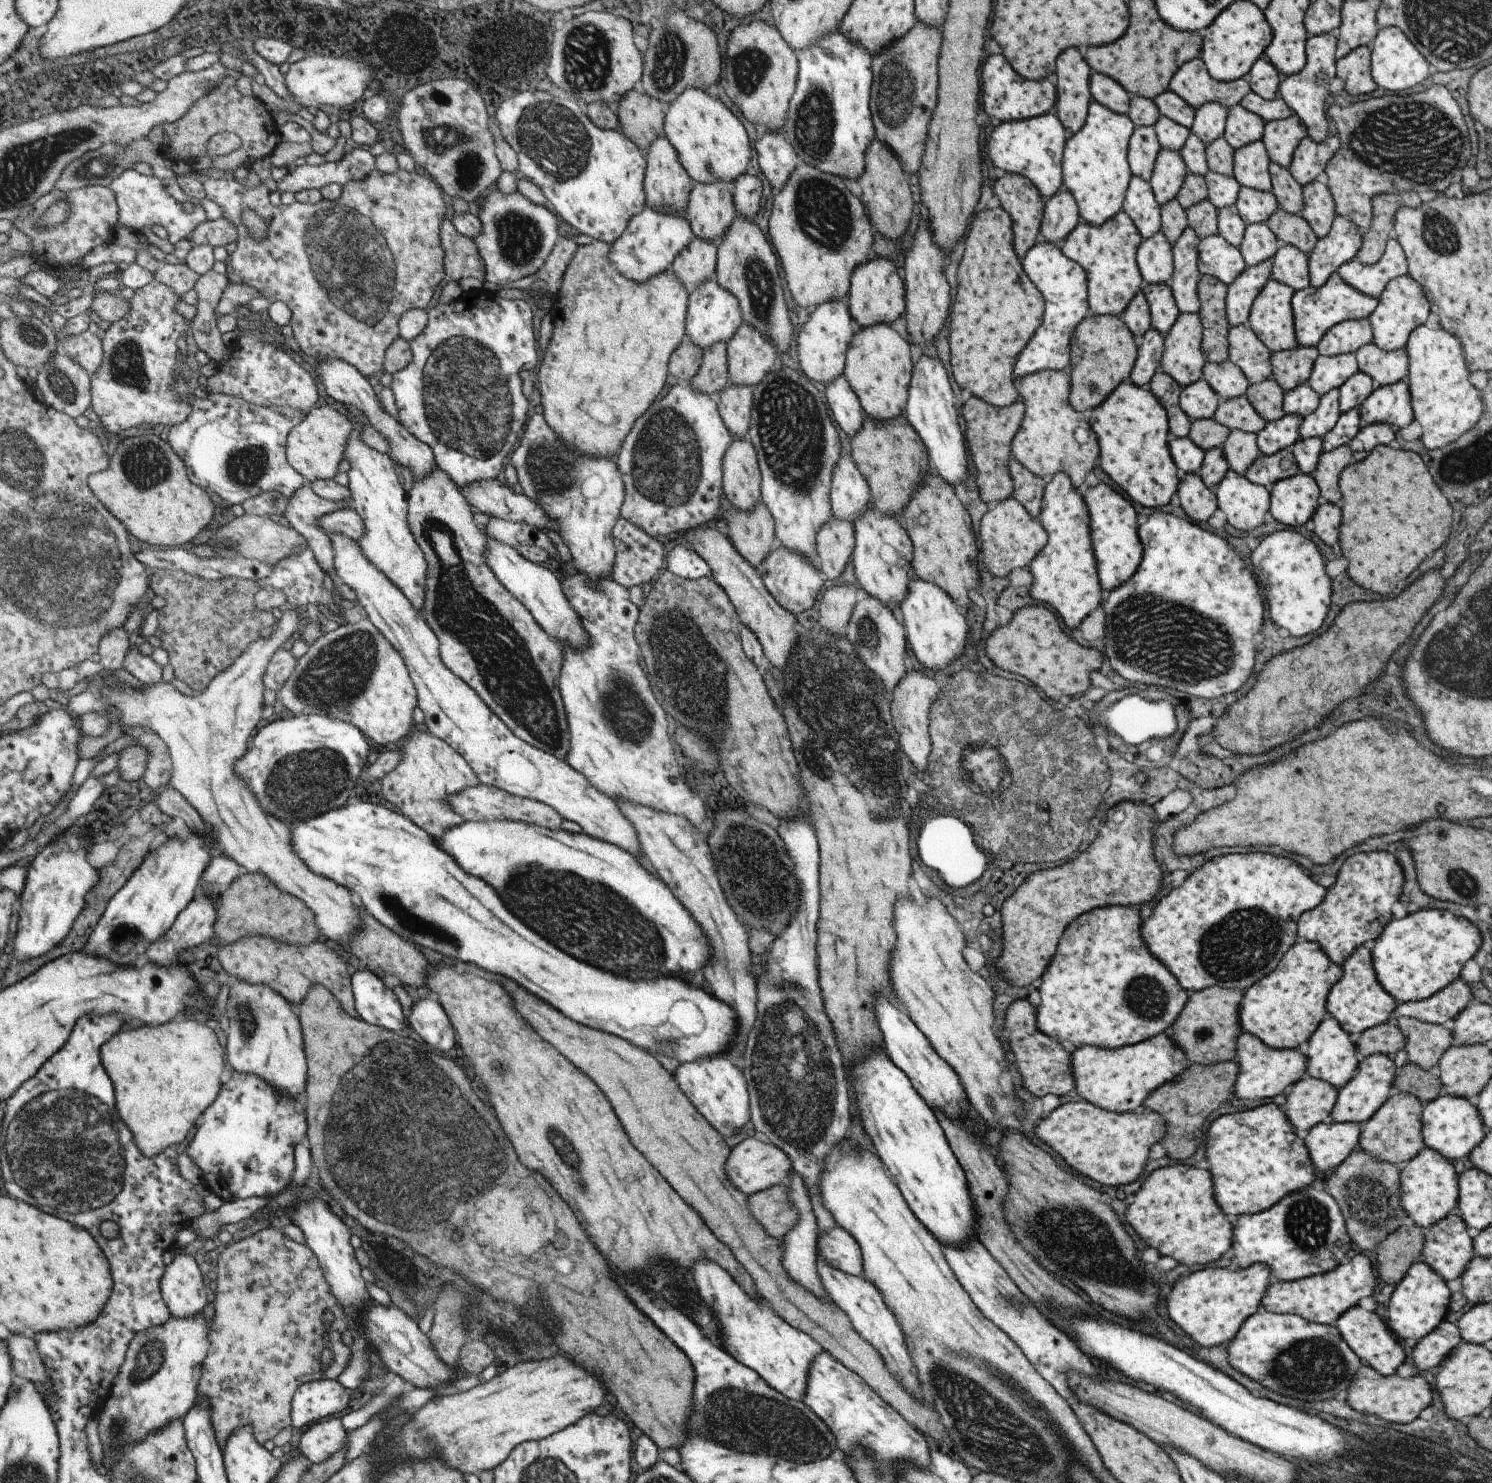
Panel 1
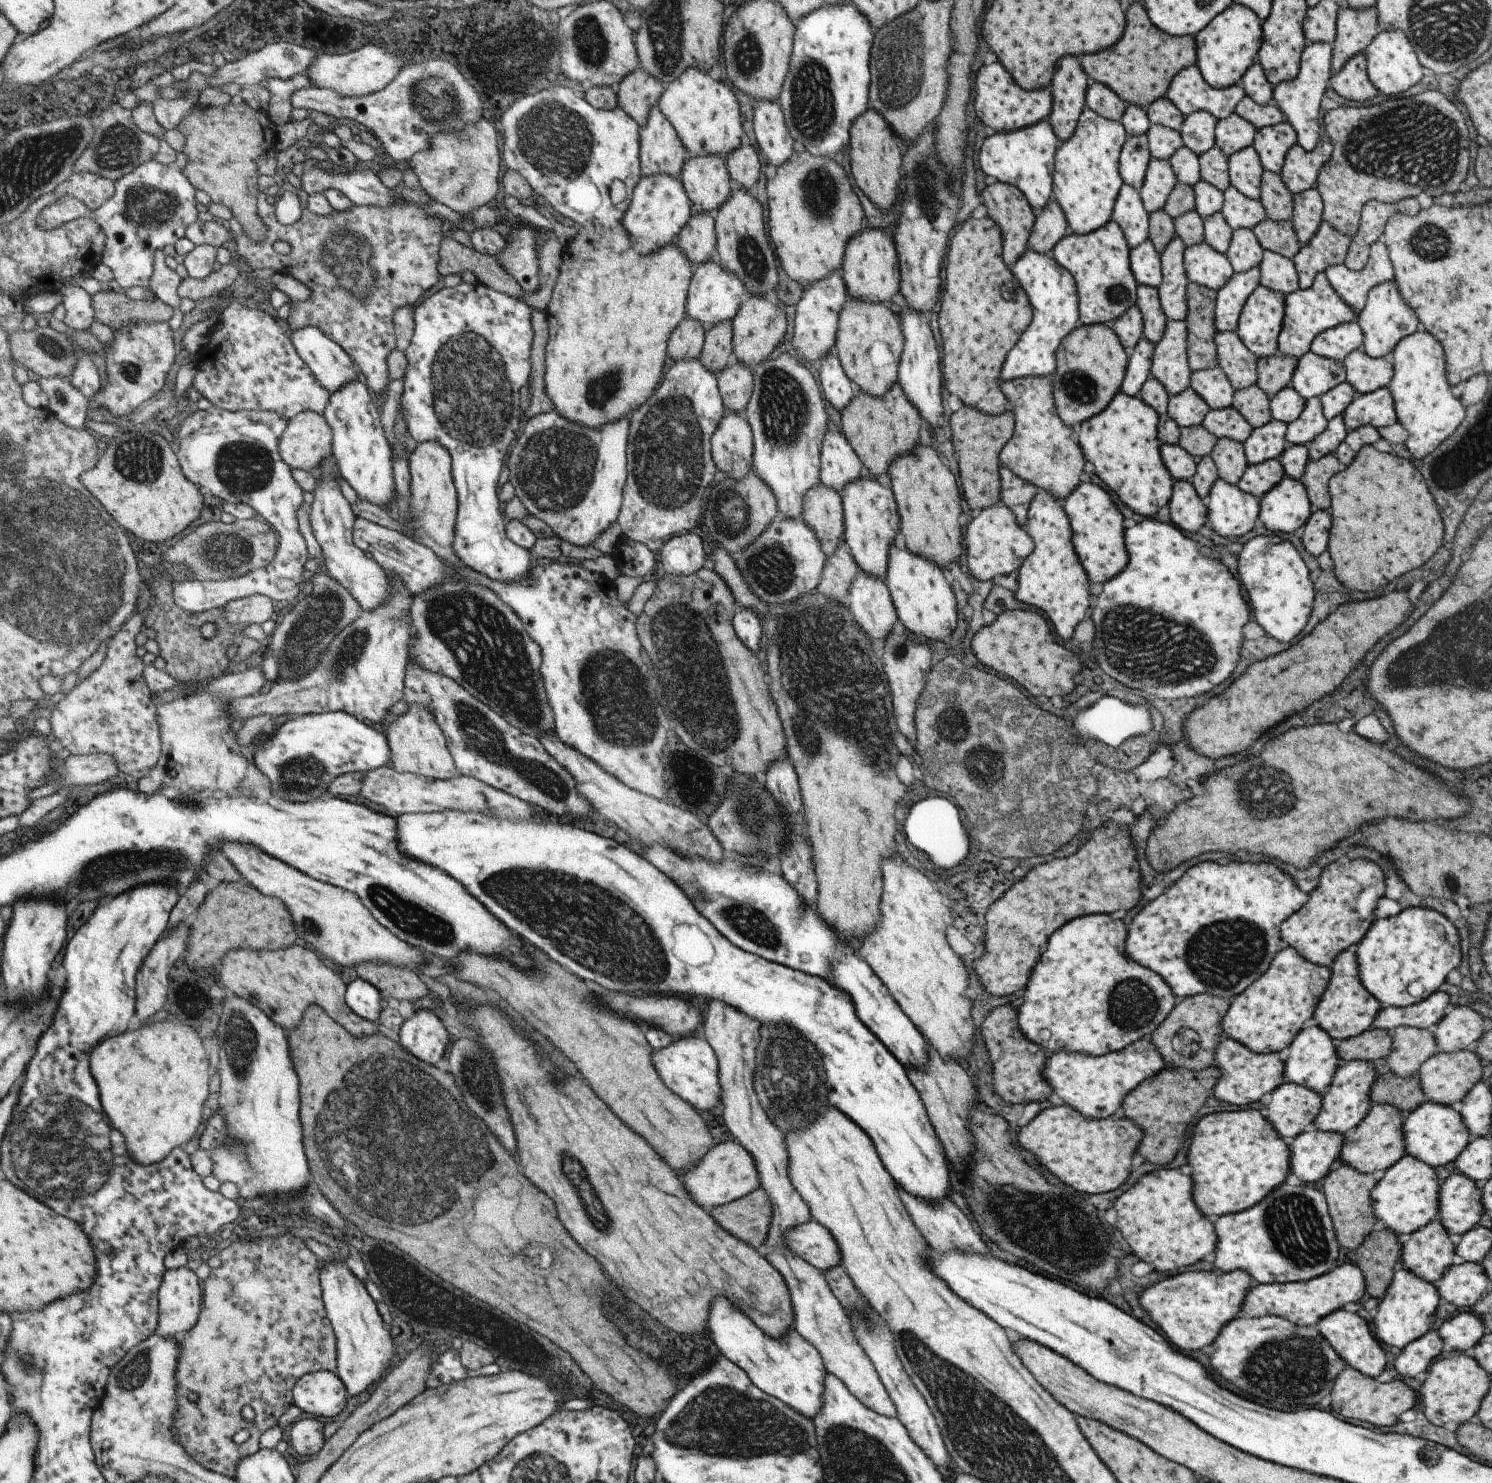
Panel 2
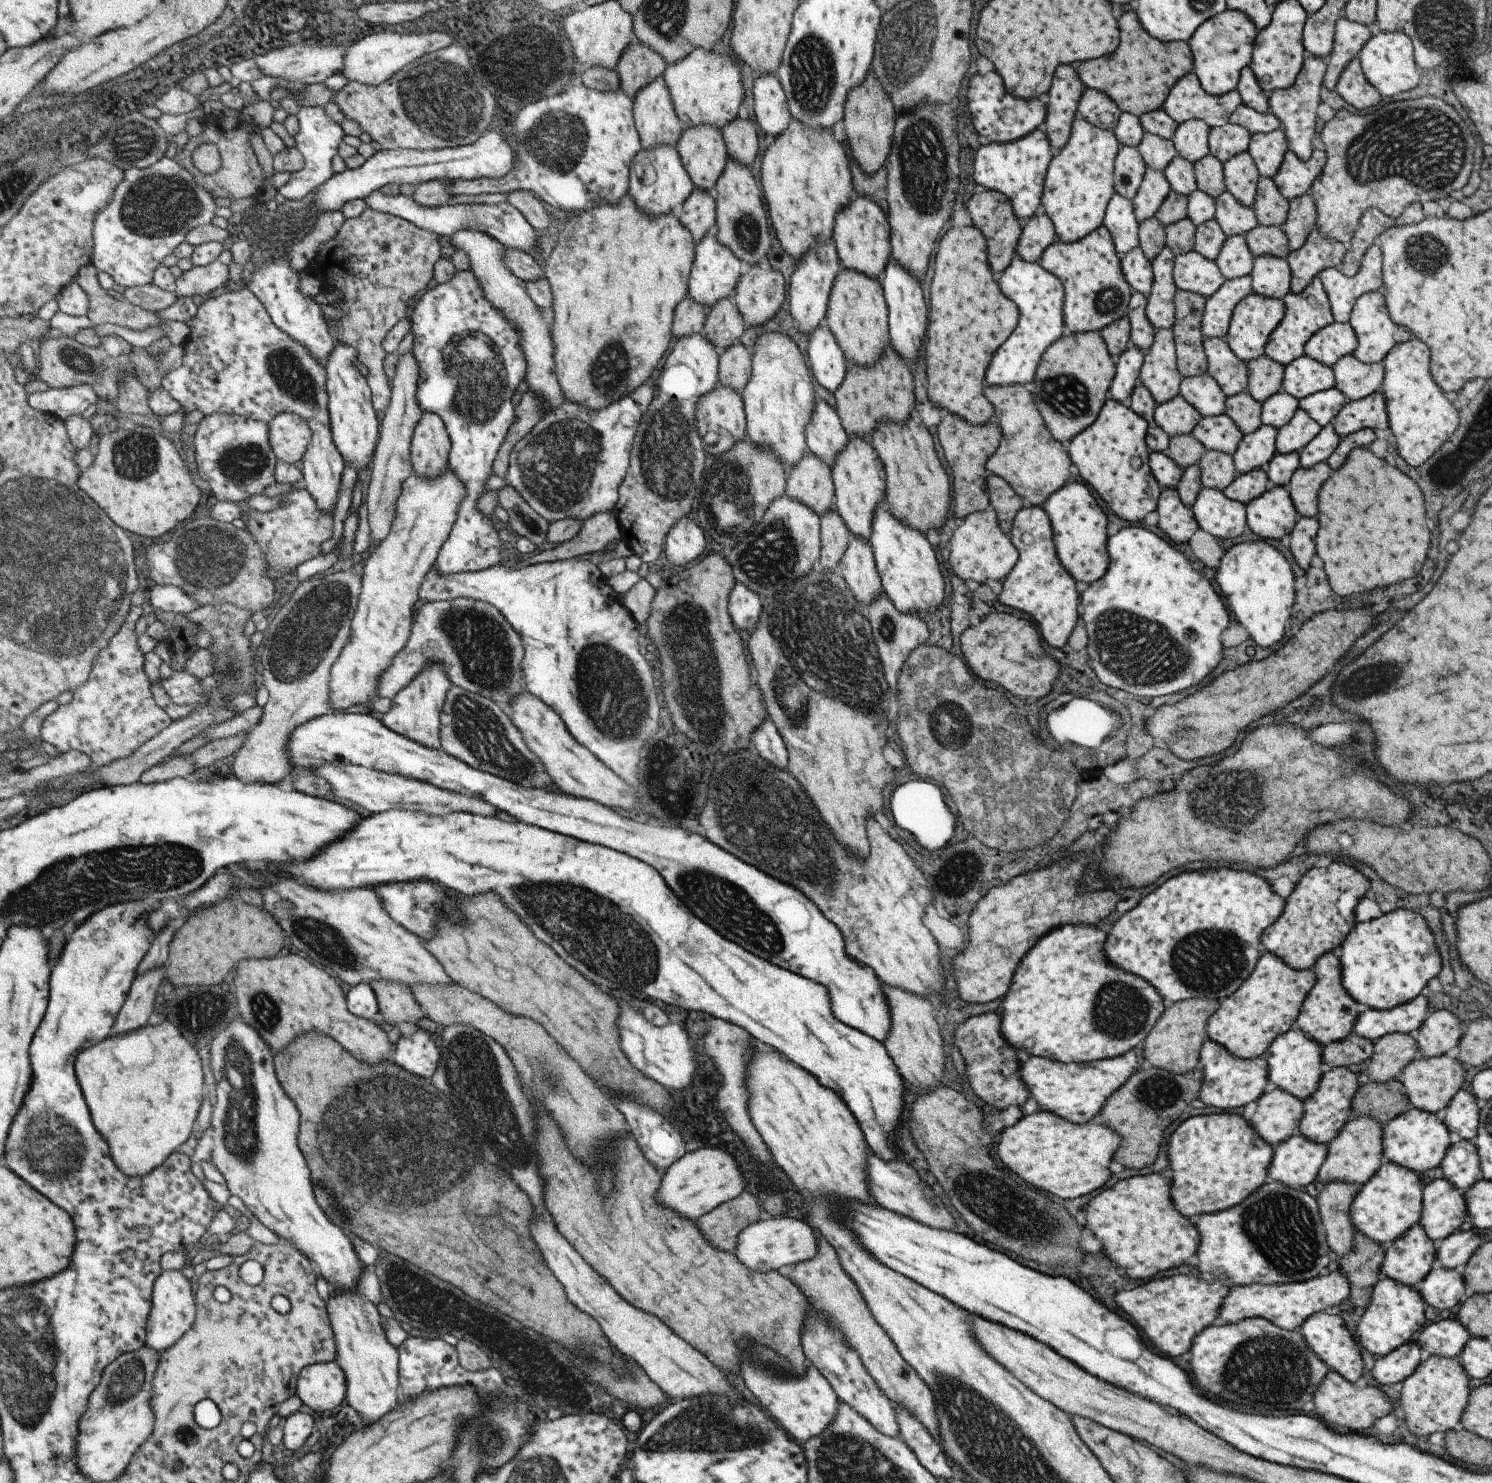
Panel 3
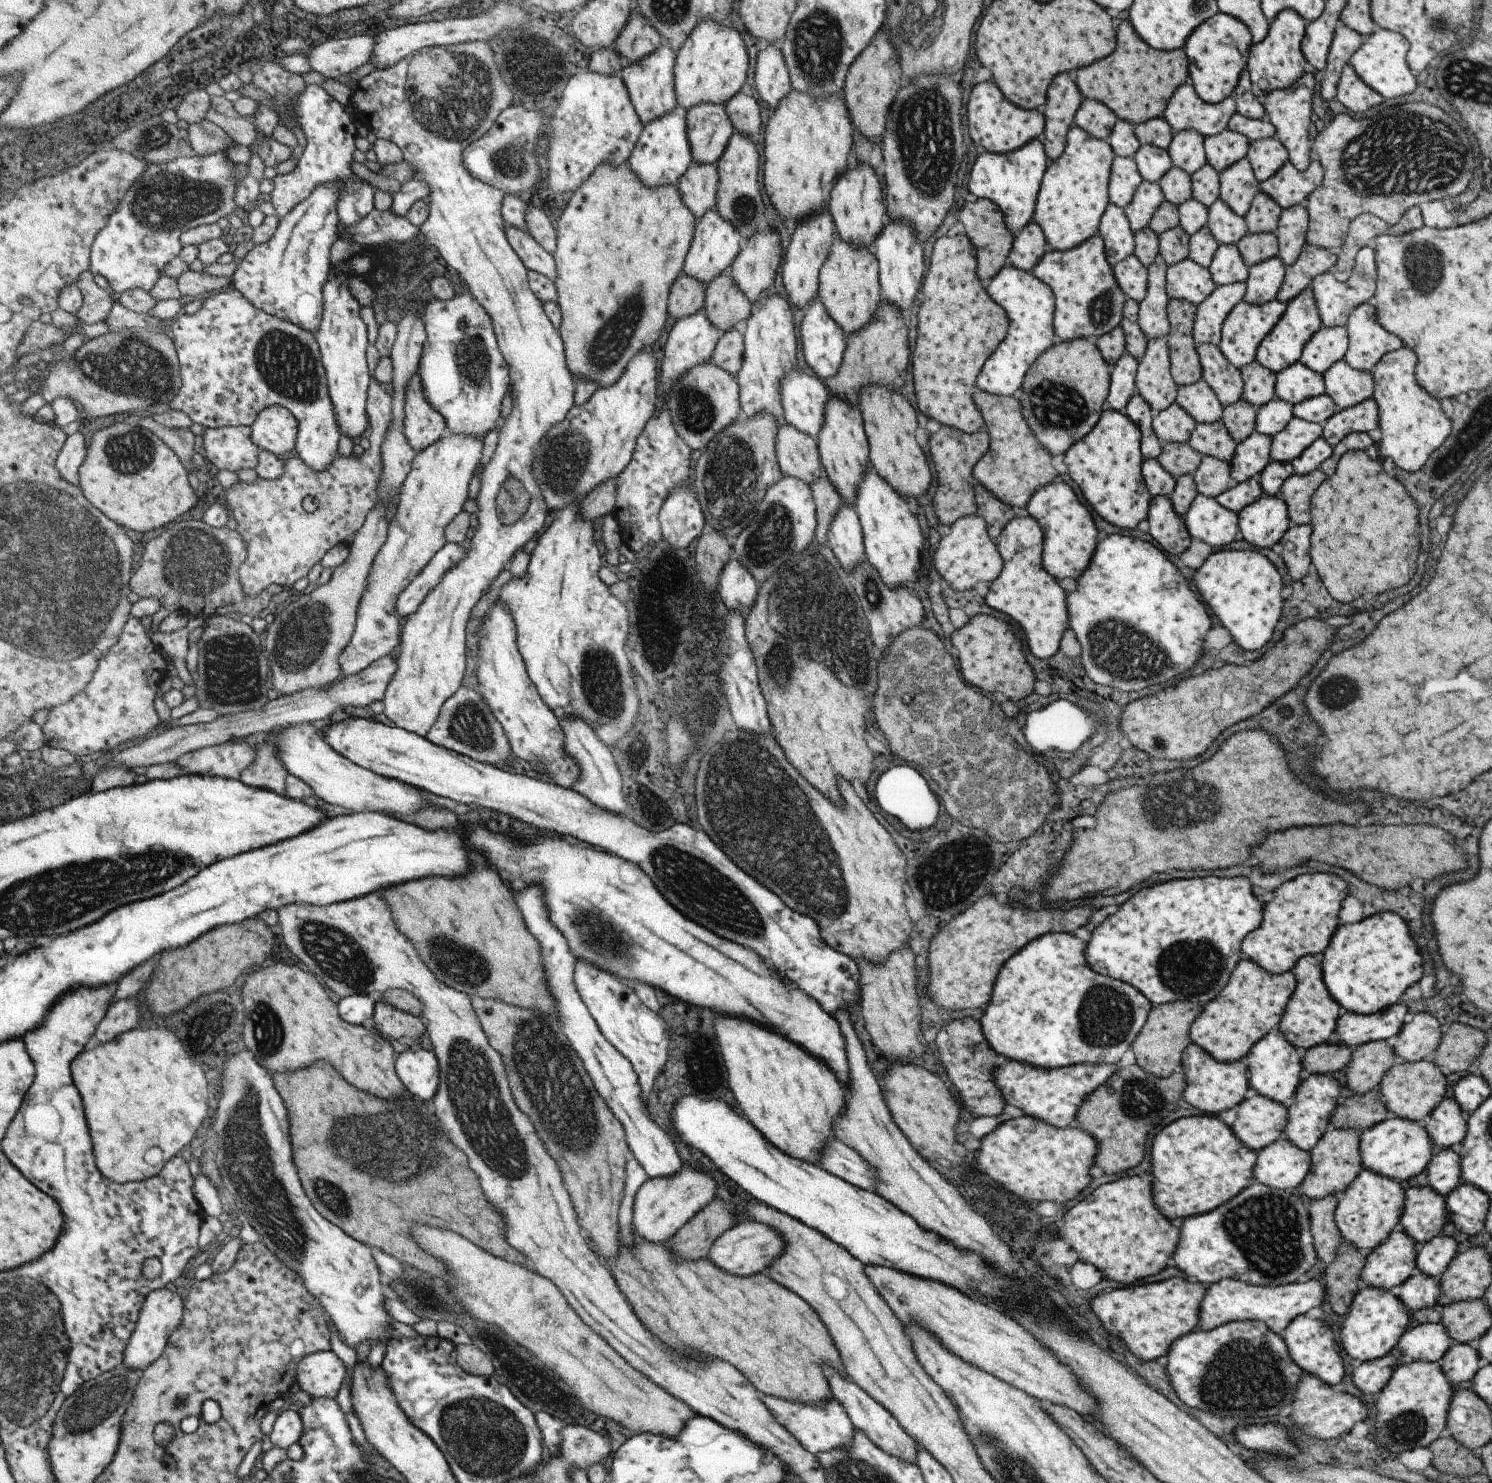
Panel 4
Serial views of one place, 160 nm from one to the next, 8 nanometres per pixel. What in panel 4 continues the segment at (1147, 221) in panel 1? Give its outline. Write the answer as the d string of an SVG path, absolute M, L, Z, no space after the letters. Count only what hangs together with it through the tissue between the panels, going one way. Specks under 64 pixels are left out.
M1107 203L1098 224L1098 234L1104 244L1104 255L1113 266L1134 251L1134 233L1130 229L1124 209Z

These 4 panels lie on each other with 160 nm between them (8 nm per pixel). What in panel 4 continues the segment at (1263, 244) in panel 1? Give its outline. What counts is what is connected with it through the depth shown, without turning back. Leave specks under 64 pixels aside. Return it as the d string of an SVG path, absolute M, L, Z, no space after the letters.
M1218 245L1208 266L1212 281L1219 285L1244 282L1248 266L1235 245Z

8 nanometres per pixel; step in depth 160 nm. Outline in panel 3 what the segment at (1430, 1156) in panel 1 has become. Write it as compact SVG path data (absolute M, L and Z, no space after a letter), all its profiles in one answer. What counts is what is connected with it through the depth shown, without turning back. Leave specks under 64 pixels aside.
M1391 1161L1382 1165L1371 1178L1360 1185L1350 1206L1350 1221L1354 1230L1380 1244L1382 1249L1418 1222L1422 1211L1422 1188L1417 1174Z

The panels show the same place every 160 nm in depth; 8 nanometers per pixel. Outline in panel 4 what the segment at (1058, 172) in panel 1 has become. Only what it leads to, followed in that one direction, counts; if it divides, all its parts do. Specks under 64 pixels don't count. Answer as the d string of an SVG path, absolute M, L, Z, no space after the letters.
M1041 139L1030 140L1022 147L1006 153L980 151L970 170L967 188L977 198L992 200L1001 211L1009 232L1015 234L1032 220L1036 196L1048 163Z

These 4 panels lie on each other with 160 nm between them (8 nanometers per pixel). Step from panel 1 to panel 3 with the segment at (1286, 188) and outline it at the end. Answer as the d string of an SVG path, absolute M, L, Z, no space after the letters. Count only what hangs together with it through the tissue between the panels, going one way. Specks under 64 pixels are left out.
M1260 176L1251 207L1259 225L1279 227L1285 222L1288 200L1279 192L1272 179Z

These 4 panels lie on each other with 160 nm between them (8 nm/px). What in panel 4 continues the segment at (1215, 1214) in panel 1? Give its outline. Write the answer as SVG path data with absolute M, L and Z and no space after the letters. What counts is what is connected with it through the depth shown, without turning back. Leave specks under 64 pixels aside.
M1133 1175L1102 1184L1067 1210L1055 1226L1058 1238L1077 1252L1078 1260L1093 1264L1105 1274L1105 1278L1124 1286L1161 1272L1166 1267L1167 1260L1172 1258L1172 1252L1179 1240L1180 1230L1170 1224L1170 1220L1165 1218L1154 1205L1152 1184L1149 1181L1151 1181L1150 1177Z

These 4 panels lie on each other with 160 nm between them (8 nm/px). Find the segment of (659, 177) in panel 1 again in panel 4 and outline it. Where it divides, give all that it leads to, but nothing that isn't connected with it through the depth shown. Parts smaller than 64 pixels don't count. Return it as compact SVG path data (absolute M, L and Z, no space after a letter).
M665 44L655 49L645 60L637 64L626 64L621 70L621 77L630 89L630 97L642 123L647 123L670 113L676 106L674 95L672 68L674 65L675 48Z

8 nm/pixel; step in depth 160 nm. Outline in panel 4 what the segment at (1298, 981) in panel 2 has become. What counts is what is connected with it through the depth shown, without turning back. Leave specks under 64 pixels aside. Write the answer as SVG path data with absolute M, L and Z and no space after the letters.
M1239 959L1227 984L1213 1000L1202 1006L1199 1016L1190 1024L1190 1042L1198 1044L1219 1062L1241 1060L1260 1038L1275 1030L1295 987L1296 980L1291 971L1271 974L1252 960Z

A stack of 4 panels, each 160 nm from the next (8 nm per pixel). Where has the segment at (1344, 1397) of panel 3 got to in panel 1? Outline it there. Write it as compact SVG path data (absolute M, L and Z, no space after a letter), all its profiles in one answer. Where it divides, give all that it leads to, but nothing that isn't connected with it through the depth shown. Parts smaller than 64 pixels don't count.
M1363 1364L1354 1374L1345 1400L1349 1400L1348 1405L1361 1414L1374 1414L1387 1422L1405 1424L1415 1420L1423 1408L1430 1406L1431 1390L1432 1388L1429 1387L1423 1376L1415 1375L1409 1378L1395 1374L1381 1376L1369 1365Z

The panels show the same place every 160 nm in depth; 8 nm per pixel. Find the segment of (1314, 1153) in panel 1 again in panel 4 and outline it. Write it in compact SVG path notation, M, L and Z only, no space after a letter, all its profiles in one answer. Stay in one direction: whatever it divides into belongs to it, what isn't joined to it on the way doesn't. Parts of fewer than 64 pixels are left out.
M1278 1138L1256 1152L1252 1181L1289 1192L1299 1188L1309 1169L1309 1153Z

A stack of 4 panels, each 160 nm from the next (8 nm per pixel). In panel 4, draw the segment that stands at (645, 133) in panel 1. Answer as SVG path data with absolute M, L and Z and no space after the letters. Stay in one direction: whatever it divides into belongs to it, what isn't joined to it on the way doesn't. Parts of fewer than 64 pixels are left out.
M634 10L630 22L616 40L614 49L623 57L626 64L637 64L647 58L655 49L662 46L659 32L653 28L646 17Z

